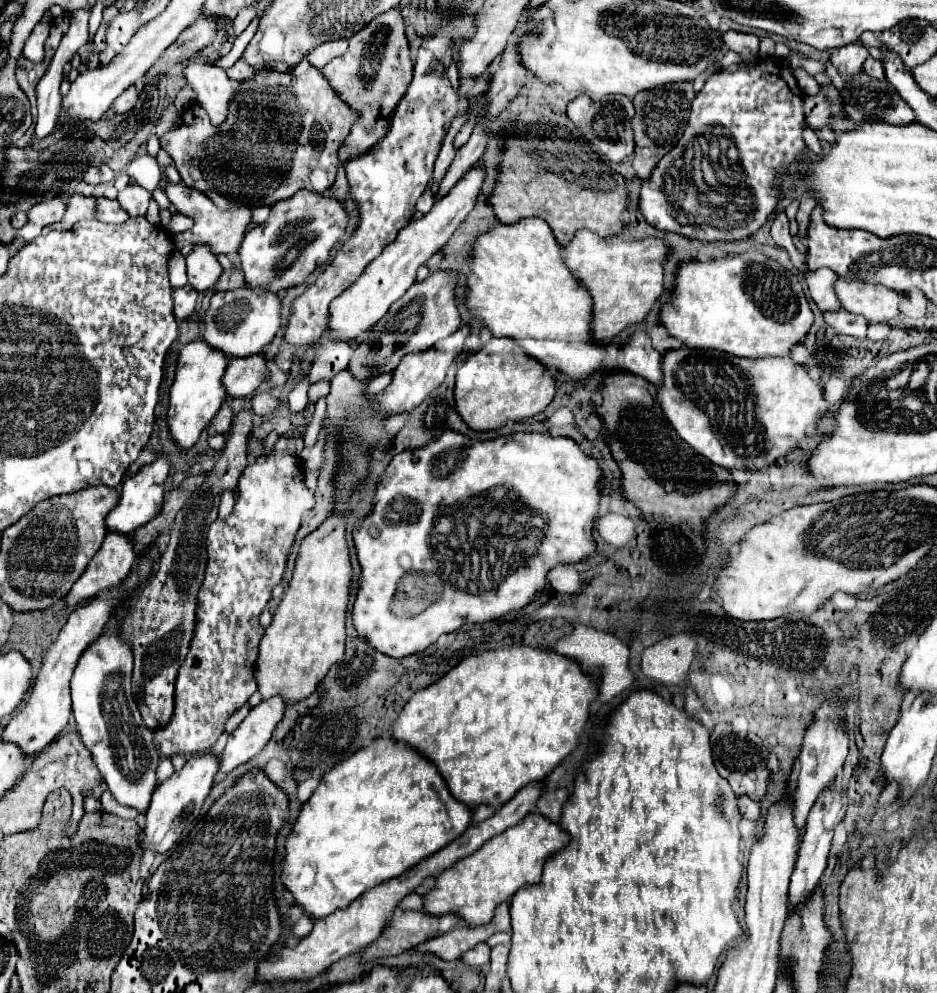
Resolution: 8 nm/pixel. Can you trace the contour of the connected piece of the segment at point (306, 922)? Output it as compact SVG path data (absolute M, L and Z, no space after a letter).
M303 916L299 922L295 922L295 926L291 928L291 932L297 938L305 938L311 932L311 928L313 928L313 920L309 916Z

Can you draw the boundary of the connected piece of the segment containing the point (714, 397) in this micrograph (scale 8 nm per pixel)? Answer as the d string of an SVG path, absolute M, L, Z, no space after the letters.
M681 346L663 354L661 370L663 382L657 390L665 418L671 422L679 438L695 448L695 452L727 470L759 470L777 462L781 456L797 448L799 440L805 438L805 428L815 426L829 408L823 400L819 382L815 382L807 370L795 364L789 356L737 358L719 350L695 350Z

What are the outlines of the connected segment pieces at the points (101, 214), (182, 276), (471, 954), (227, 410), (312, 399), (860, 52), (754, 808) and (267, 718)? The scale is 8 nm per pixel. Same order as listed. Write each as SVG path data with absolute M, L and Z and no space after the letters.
M97 198L95 200L95 212L97 212L97 218L101 222L125 222L129 218L129 214L125 210L121 210L119 202L117 200L109 200L109 198Z
M171 252L169 256L169 278L171 278L171 286L179 288L187 284L187 274L185 274L185 258L181 252Z
M483 942L483 944L467 950L467 954L461 956L461 962L467 966L473 966L473 968L481 968L481 966L489 964L489 952L491 952L491 948Z
M223 402L223 406L219 408L219 414L213 418L213 422L207 428L209 434L227 434L231 420L233 420L233 410L227 402Z
M319 380L319 382L311 384L309 386L309 402L307 402L307 406L309 404L317 404L319 398L325 398L329 394L329 384L330 380Z
M859 44L851 46L841 46L831 52L831 62L839 70L841 76L853 76L863 68L863 62L867 58L867 50Z
M739 796L737 800L739 800L739 812L741 812L743 818L747 818L747 820L757 820L757 818L761 816L761 812L759 812L759 802L751 800L749 796Z
M277 696L263 700L247 714L241 726L227 740L227 746L219 758L219 776L227 776L231 770L249 762L263 750L275 726L283 718L283 706L283 700Z

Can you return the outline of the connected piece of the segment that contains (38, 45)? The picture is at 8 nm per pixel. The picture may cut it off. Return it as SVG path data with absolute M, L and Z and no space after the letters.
M45 14L43 20L33 28L31 36L27 38L25 42L25 48L23 48L23 56L31 62L41 62L43 56L45 56L45 40L47 40L47 34L49 34L49 28L51 28L51 16Z

